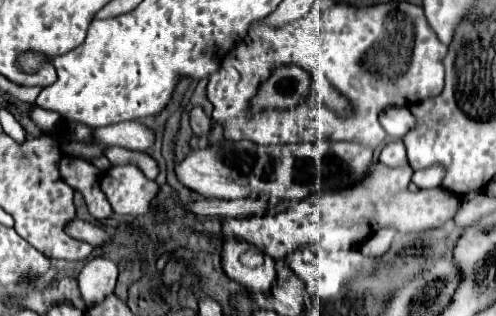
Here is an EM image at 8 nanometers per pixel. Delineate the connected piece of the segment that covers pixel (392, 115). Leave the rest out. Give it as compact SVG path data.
M390 106L390 108L382 110L380 124L388 136L402 138L410 128L414 128L416 120L406 106Z

